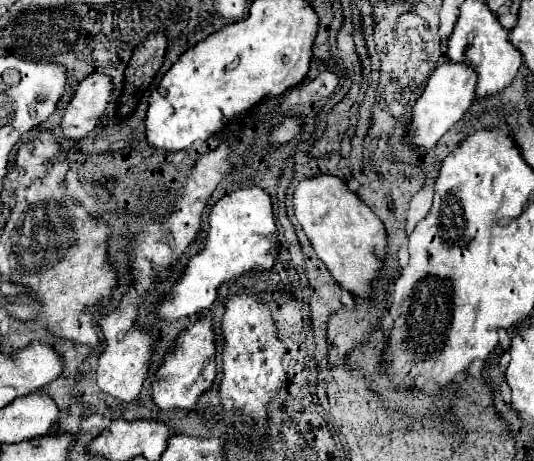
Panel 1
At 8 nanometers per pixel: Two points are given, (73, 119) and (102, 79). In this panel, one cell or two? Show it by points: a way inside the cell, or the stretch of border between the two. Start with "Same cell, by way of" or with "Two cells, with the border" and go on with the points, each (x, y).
Same cell, by way of (94, 92)

